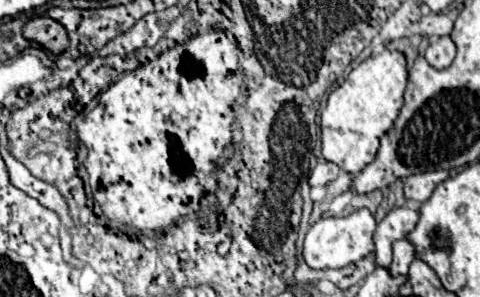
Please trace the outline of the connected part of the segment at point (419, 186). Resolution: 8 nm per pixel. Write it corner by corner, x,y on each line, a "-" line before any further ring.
426,171
404,179
404,197
424,203
430,199
434,189
448,177
448,171

